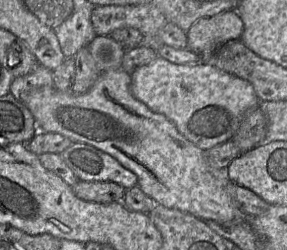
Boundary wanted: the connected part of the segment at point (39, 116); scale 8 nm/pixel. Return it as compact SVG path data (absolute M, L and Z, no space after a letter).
M120 68L102 72L95 84L83 94L42 87L29 92L23 104L32 113L39 131L59 133L72 143L89 144L114 157L124 168L136 174L137 186L156 204L221 224L239 223L248 219L234 196L234 183L229 180L226 170L211 167L205 151L186 139L166 116L151 111L137 100L130 86L131 75Z

